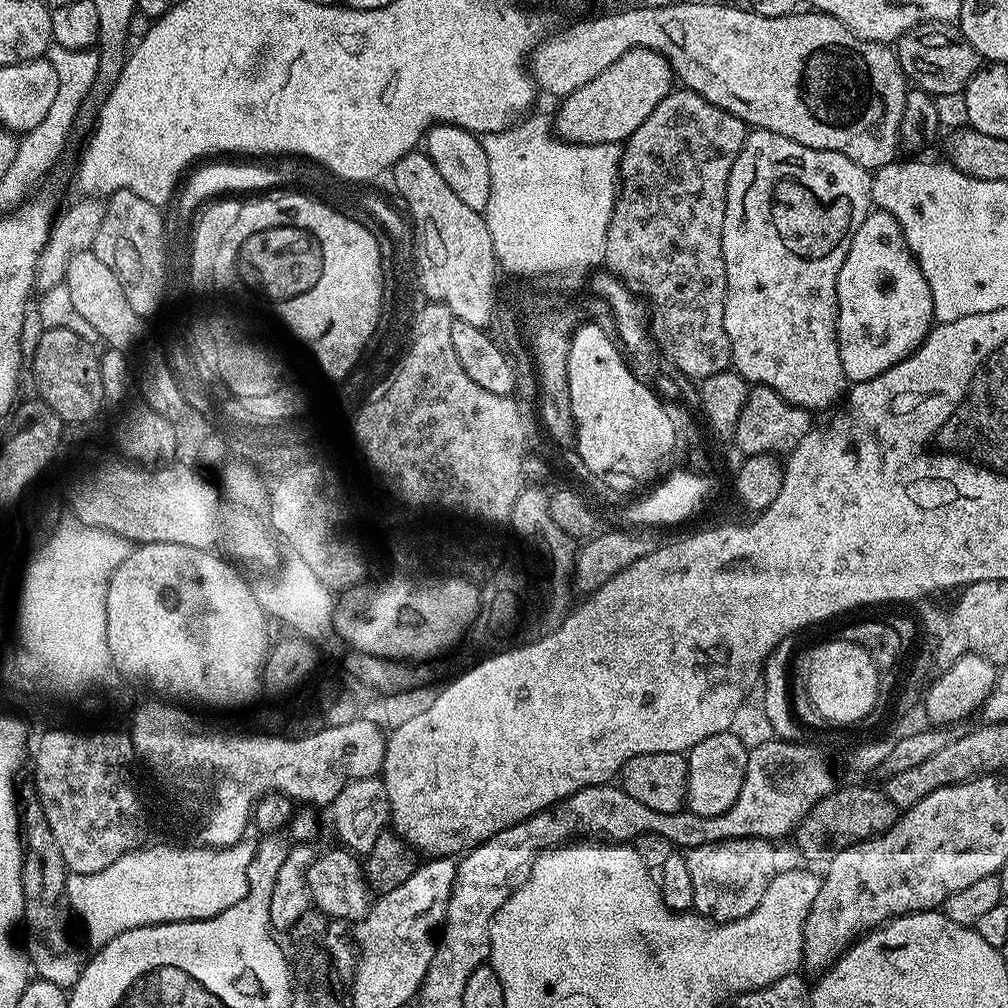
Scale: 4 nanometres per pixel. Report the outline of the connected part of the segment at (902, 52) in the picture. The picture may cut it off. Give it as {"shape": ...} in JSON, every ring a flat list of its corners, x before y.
{"shape":[[930,20,911,28,895,41,894,51,905,77,923,92,934,98,963,93,970,78,982,67,982,58,970,45,964,43,964,35,955,23]]}

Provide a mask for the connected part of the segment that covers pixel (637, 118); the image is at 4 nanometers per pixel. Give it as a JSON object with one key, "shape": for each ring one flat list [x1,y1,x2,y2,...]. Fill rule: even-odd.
{"shape":[[635,48,622,54,622,58,618,58,618,62,610,66,610,70,602,70,598,78,574,90,574,94,563,97,559,101,560,109,556,112,554,128,560,139,570,144,623,145,632,137,634,130,638,130,638,126,642,126,642,122,646,122,646,118,654,114,654,106,658,106,658,102,662,102,662,98,669,96,672,91,674,91,674,77,668,59,649,48]]}

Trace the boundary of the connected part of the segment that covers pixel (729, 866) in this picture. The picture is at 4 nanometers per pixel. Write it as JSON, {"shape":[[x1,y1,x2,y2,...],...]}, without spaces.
{"shape":[[742,838,703,844,687,849,690,878,694,882,692,908,708,920,725,924,738,918,746,918,766,894,766,886,776,876,776,852,773,841]]}

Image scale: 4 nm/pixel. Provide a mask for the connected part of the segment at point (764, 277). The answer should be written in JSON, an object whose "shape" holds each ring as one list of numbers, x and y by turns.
{"shape":[[765,128,749,131,744,137,744,145,730,170,728,193,726,194,726,214,722,226,722,254,726,262,726,306,724,307,724,325,732,347,731,367,747,380,749,385,761,384,770,386,783,400,799,408,817,410,828,408,836,399,839,401,849,387,849,380,844,377,842,358,838,354,838,338,836,337,836,283,838,270,842,270,842,262,846,262,846,254,850,250,850,242,854,242,854,234,858,234,858,226,867,218,872,202,872,178,869,169,850,162,837,152,814,150,810,146,802,146,790,138,782,138,782,134,774,134]]}

